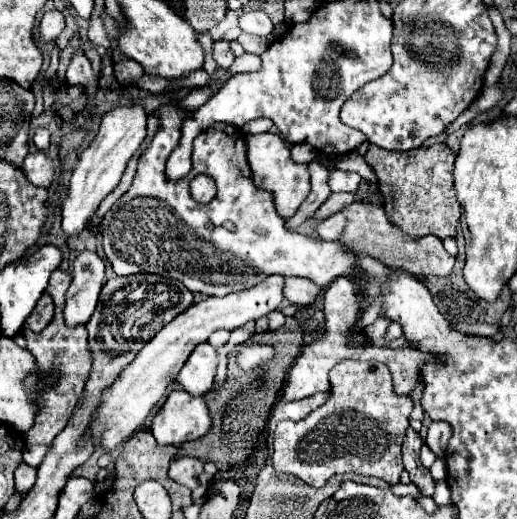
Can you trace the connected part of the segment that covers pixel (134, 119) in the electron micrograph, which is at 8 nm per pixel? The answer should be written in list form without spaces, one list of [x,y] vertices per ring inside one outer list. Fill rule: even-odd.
[[[142,103],[118,105],[104,113],[98,127],[98,135],[78,155],[78,161],[70,177],[70,189],[66,193],[66,199],[62,201],[62,231],[68,237],[78,237],[86,229],[102,199],[120,183],[126,163],[132,159],[132,155],[140,149],[142,141],[146,139],[146,123],[148,113]]]

